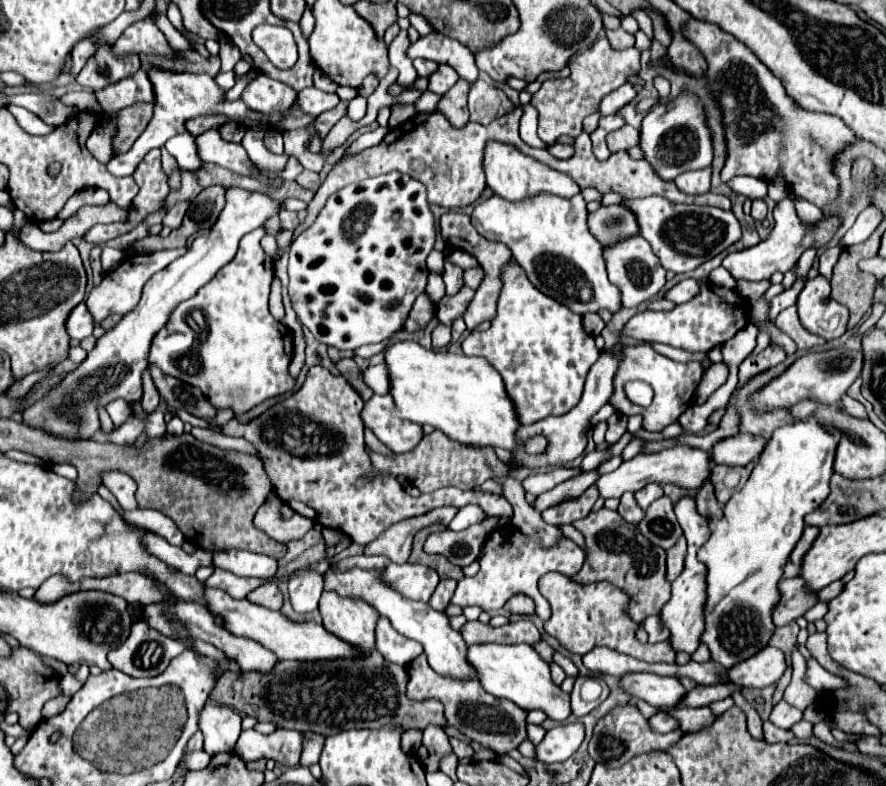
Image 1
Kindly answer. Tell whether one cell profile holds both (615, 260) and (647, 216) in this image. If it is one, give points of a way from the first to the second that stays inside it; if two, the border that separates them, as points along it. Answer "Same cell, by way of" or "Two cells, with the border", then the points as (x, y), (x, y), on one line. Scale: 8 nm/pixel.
Two cells, with the border (640, 235), (648, 241), (652, 251), (656, 254), (657, 260), (660, 260), (660, 263), (667, 271)

